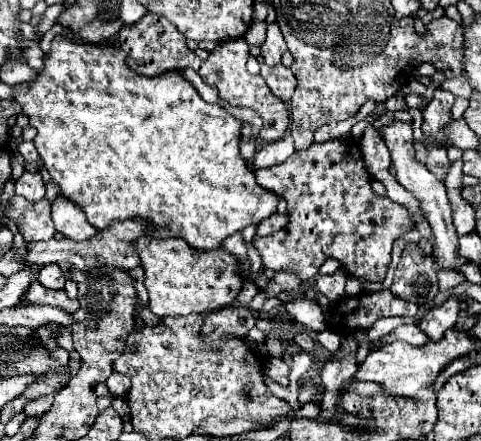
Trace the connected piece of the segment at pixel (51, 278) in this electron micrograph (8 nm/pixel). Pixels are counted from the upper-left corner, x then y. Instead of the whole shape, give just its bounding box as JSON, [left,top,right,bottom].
[37,264,65,290]

